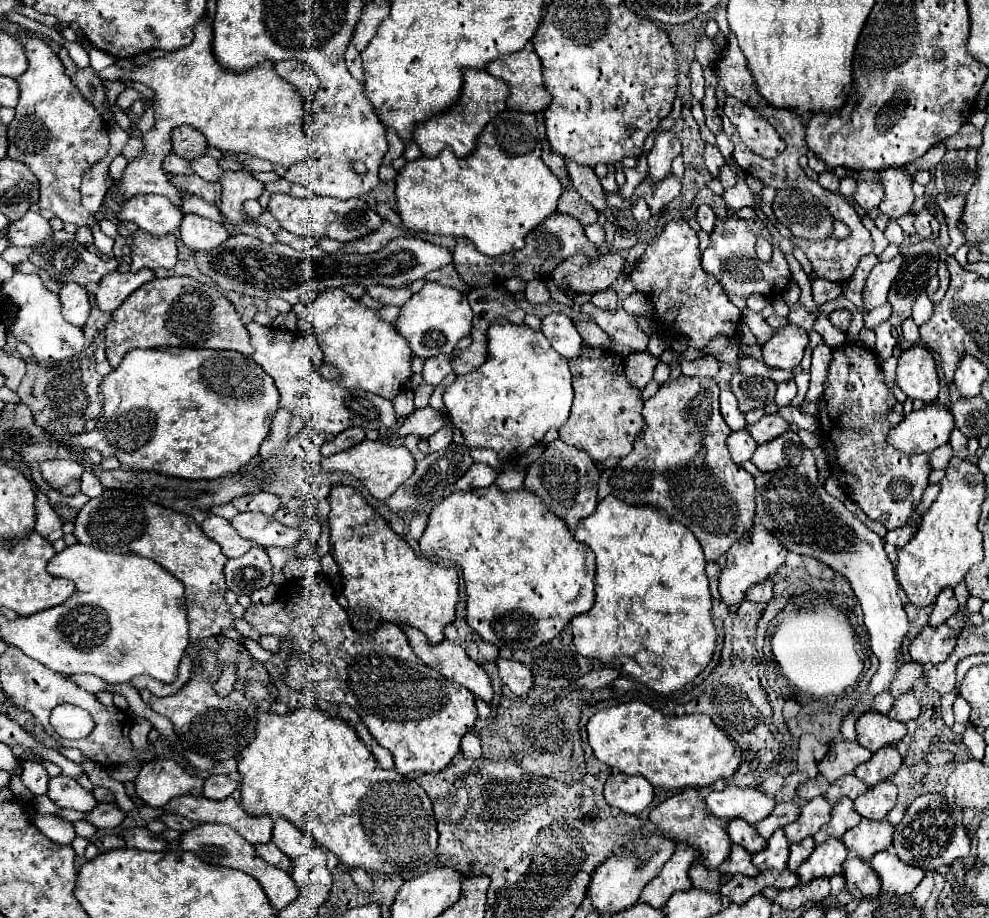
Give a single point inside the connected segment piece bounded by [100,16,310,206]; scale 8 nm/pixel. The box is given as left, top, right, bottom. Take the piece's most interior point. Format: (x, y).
(254, 111)

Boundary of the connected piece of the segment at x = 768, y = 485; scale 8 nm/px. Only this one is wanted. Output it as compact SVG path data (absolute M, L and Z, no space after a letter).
M810 448L804 450L804 458L796 468L786 468L778 472L764 472L754 478L756 482L756 524L770 530L790 552L812 556L822 560L832 570L840 572L850 580L852 590L864 612L864 626L870 634L872 652L880 660L880 668L874 674L870 688L862 694L860 702L870 702L876 694L890 688L892 678L900 668L900 644L908 634L908 616L904 604L898 596L898 582L894 576L894 566L890 564L882 538L868 530L846 506L832 498L824 486L818 482L816 462Z

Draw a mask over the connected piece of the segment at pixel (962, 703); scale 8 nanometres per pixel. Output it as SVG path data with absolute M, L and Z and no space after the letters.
M958 696L956 702L954 702L954 718L956 718L956 722L968 724L968 714L970 714L970 704L962 696Z

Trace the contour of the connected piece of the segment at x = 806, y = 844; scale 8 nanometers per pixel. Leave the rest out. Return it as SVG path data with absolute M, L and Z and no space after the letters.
M804 838L802 842L796 842L790 846L790 858L788 858L788 868L798 870L798 866L812 854L814 850L814 838Z

